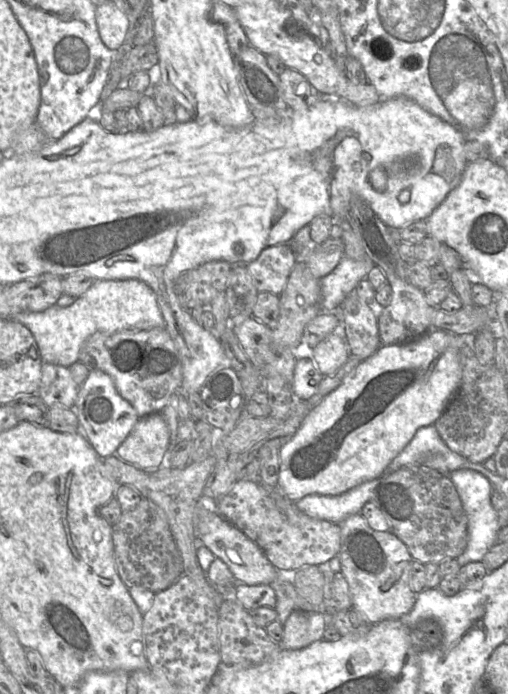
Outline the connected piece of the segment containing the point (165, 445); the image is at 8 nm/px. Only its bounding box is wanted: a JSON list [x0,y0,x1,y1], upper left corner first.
[115,413,169,471]

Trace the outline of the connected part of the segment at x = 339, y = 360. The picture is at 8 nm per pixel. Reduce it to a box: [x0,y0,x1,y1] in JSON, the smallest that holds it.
[313,331,349,378]

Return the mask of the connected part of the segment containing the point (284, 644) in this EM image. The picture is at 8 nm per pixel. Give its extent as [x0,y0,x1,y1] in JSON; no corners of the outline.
[280,610,328,650]

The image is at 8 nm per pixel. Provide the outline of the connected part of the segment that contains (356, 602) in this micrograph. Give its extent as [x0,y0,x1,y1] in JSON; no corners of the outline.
[340,514,416,625]

